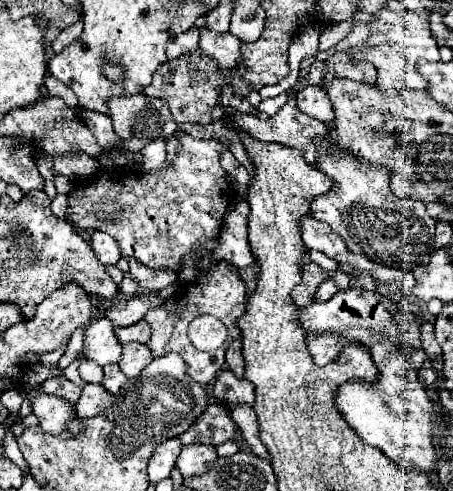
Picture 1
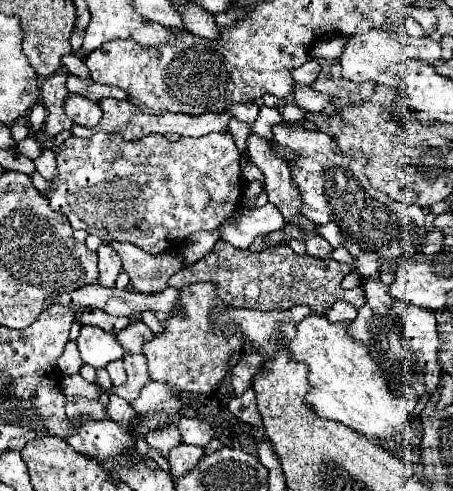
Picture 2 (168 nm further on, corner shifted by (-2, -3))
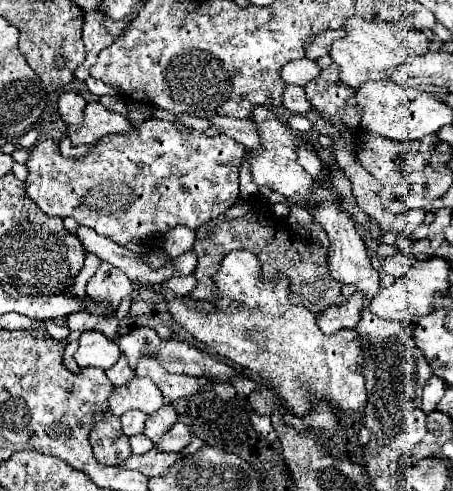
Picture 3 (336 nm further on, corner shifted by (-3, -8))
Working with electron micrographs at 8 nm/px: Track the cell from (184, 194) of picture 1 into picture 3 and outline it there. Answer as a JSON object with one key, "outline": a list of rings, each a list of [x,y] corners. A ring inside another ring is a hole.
{"outline":[[[144,120],[128,134],[104,136],[96,148],[80,158],[64,158],[56,140],[42,140],[30,150],[26,196],[32,198],[48,216],[70,216],[78,224],[94,228],[98,234],[124,246],[134,238],[150,238],[154,232],[164,234],[182,224],[192,230],[214,220],[238,200],[238,168],[246,148],[236,140],[218,134],[204,136],[196,132],[182,132],[176,124],[166,120]]]}

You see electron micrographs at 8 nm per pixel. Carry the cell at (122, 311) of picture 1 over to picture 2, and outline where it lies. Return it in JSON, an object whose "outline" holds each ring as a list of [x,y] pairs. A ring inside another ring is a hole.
{"outline":[[[89,307],[89,309],[83,309],[83,313],[81,313],[81,323],[83,323],[83,325],[95,325],[95,327],[99,327],[99,329],[103,329],[103,331],[115,335],[115,333],[119,333],[121,329],[125,329],[125,327],[131,323],[131,319],[129,319],[129,317],[123,317],[123,315],[115,317],[115,315],[109,315],[109,313],[101,311],[101,309]]]}

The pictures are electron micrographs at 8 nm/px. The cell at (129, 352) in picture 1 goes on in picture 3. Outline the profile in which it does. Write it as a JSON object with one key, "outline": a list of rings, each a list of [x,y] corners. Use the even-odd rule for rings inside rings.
{"outline":[[[134,378],[128,384],[114,388],[110,396],[110,414],[122,416],[130,410],[142,410],[144,414],[154,414],[164,404],[162,392],[146,378]]]}

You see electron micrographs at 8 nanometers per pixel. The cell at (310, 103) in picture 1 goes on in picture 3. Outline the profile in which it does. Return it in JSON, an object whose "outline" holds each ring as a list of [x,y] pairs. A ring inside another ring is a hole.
{"outline":[[[286,86],[282,92],[282,106],[294,114],[306,114],[310,110],[310,102],[304,96],[302,86]]]}

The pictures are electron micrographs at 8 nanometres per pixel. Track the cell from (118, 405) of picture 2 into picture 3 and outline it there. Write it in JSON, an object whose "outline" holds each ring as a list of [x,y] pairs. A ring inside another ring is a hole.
{"outline":[[[138,410],[126,412],[126,414],[122,416],[122,430],[124,430],[126,436],[142,434],[144,422],[146,422],[146,414],[144,414],[144,412],[138,412]]]}

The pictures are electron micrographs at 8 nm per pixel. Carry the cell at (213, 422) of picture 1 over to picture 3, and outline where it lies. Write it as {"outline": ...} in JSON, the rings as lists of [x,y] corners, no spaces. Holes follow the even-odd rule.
{"outline":[[[176,422],[164,436],[160,442],[154,444],[154,448],[158,452],[180,452],[188,442],[192,440],[192,432],[186,424]]]}

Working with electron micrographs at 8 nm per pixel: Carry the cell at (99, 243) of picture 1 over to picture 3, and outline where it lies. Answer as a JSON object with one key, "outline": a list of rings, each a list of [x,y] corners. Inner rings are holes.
{"outline":[[[102,262],[96,274],[88,280],[86,296],[96,302],[108,302],[114,310],[118,310],[122,298],[130,296],[132,290],[134,290],[134,284],[122,270]]]}

